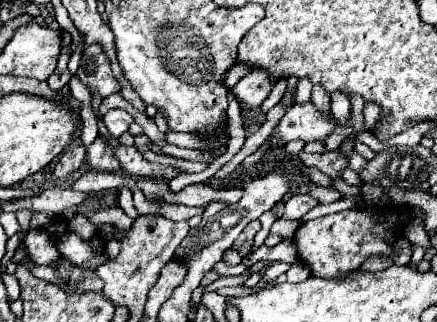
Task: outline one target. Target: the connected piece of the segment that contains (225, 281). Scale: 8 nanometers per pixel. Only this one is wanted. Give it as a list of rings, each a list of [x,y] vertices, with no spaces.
[[[250,269],[239,276],[223,276],[210,284],[208,288],[204,288],[204,292],[202,292],[202,294],[206,294],[206,292],[216,290],[217,288],[238,286],[239,284],[242,285],[249,278],[249,276]]]

